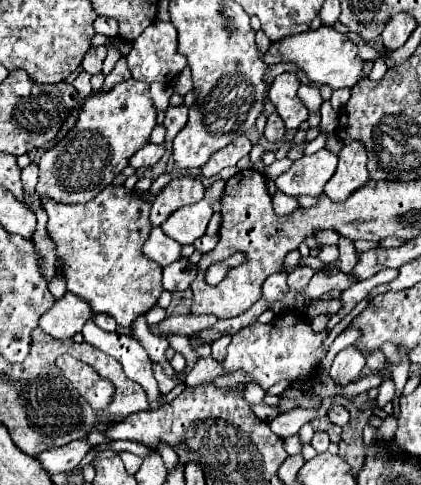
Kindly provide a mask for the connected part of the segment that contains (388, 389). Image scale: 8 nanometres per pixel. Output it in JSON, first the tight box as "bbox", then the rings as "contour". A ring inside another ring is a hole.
{"bbox":[376,379,395,408],"contour":[[[391,379],[384,381],[378,388],[379,393],[376,398],[379,408],[383,408],[386,403],[391,402],[395,395],[395,385]]]}

